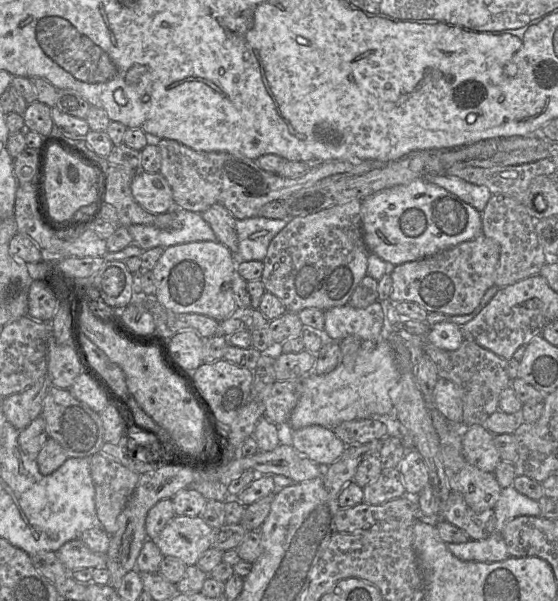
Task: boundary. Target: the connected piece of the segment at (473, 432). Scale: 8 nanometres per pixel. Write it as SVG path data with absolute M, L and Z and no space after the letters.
M484 425L465 427L462 445L467 462L482 471L494 473L501 458L494 435Z

